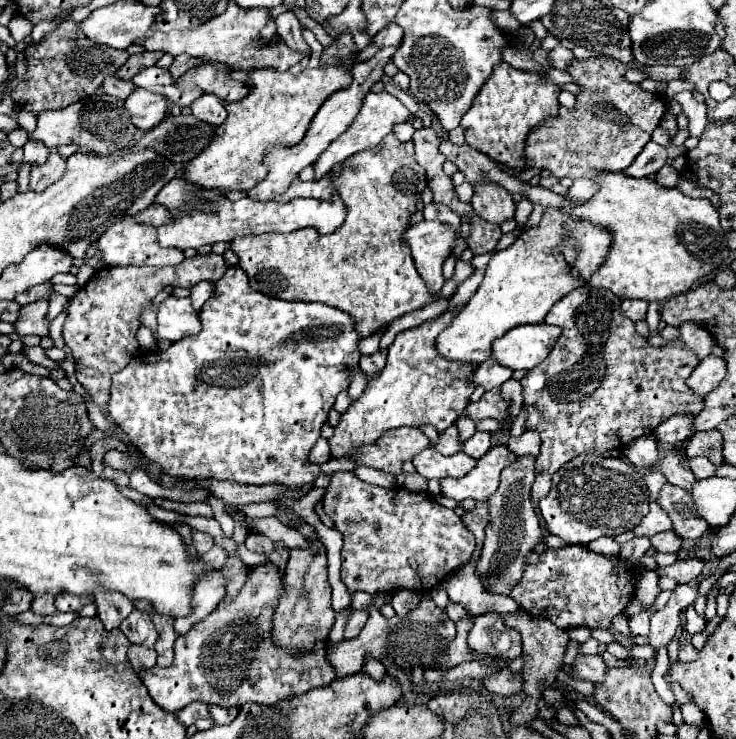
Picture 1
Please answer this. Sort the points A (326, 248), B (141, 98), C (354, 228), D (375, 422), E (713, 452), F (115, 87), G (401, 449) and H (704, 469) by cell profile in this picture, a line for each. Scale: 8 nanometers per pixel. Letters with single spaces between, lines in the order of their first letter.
A C
B
D
E
F
G
H

